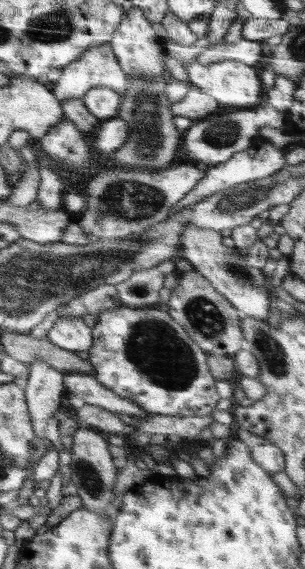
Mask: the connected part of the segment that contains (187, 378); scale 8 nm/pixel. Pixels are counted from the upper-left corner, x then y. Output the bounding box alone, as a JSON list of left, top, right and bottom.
[86,306,220,415]

